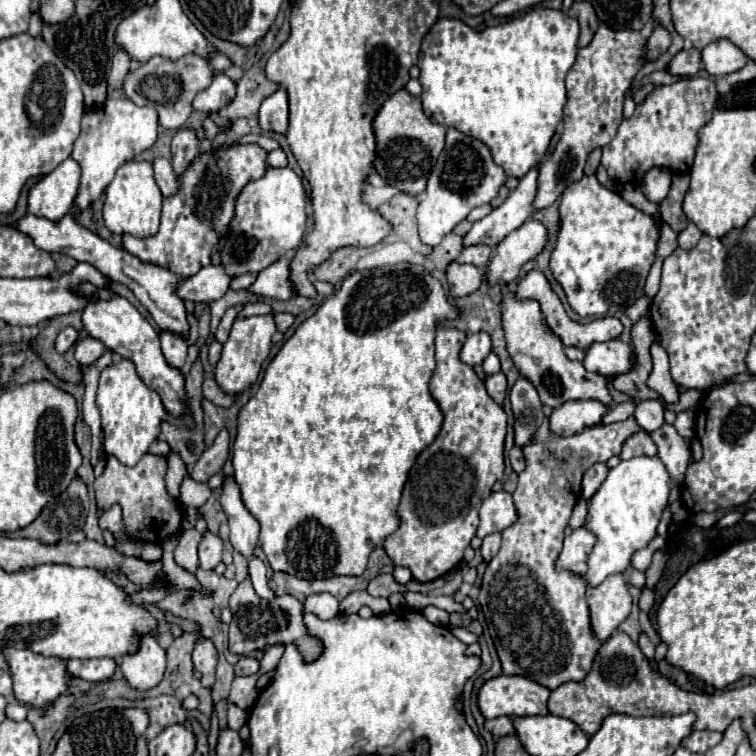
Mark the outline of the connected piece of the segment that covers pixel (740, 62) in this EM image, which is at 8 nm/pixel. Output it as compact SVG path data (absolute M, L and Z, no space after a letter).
M717 39L709 43L701 51L701 57L703 57L705 71L715 77L735 73L741 67L745 67L745 63L749 61L749 57L739 47L735 47L729 39Z

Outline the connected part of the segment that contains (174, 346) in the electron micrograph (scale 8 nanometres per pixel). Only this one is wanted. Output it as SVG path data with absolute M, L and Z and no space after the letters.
M163 331L161 347L163 347L163 355L169 361L169 365L175 369L181 369L185 363L185 357L187 357L187 343L181 337L177 337L169 331Z

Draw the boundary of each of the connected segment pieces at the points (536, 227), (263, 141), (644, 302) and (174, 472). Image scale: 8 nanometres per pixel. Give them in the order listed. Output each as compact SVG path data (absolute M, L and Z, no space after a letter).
M529 217L519 229L507 235L495 249L493 259L489 261L487 279L495 283L511 283L517 279L519 269L535 259L547 245L547 229L535 217Z
M255 134L243 136L241 139L237 141L237 143L239 144L257 143L259 146L263 147L267 152L273 151L280 147L278 142L273 138L265 135Z
M643 295L639 301L635 301L627 311L627 317L631 319L631 321L637 321L639 317L643 317L643 315L647 315L649 313L649 299Z
M171 451L171 455L167 457L167 461L169 461L169 471L167 471L167 477L165 477L165 481L167 481L167 491L169 491L169 495L171 495L173 499L179 499L179 485L181 485L181 481L183 481L189 473L187 473L187 467L185 467L183 459L179 457L179 453Z

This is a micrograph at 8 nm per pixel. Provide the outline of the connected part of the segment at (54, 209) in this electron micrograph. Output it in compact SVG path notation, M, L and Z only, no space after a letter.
M67 157L55 171L45 175L29 191L29 213L49 221L59 221L65 217L77 197L79 177L79 163L73 157Z

